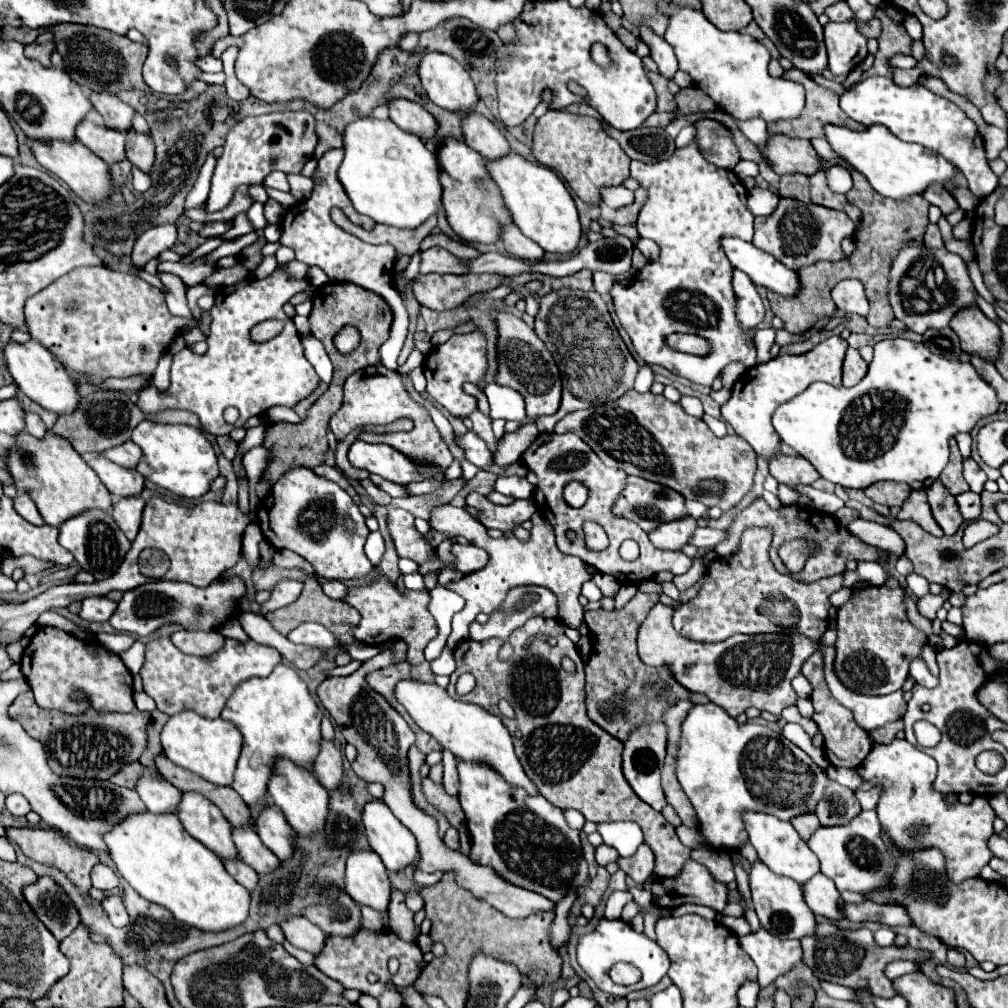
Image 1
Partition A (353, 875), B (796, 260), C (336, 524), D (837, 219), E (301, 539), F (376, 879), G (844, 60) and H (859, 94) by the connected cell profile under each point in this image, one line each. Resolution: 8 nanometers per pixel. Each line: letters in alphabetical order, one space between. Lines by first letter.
A F
B D
C E
G
H

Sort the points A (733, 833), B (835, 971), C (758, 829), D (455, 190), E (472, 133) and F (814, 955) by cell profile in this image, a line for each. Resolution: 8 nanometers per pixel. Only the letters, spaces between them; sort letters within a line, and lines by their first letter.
A
B F
C
D
E

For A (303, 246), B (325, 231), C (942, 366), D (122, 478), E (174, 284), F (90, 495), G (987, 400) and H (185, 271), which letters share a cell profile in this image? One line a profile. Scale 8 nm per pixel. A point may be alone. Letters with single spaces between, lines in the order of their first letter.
A B
C G
D
E
F
H

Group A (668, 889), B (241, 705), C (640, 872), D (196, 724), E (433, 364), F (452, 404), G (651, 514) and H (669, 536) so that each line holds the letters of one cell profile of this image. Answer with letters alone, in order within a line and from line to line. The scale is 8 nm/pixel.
A
B
C
D
E F
G
H

